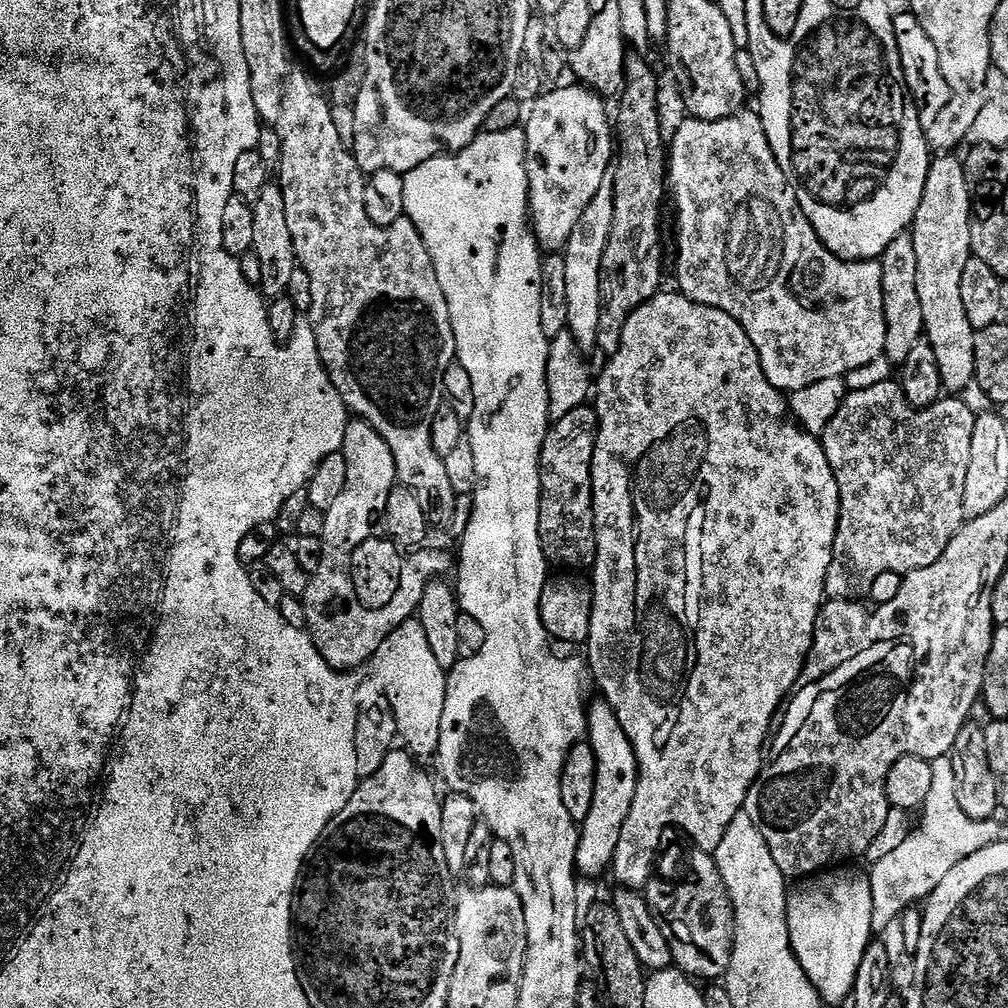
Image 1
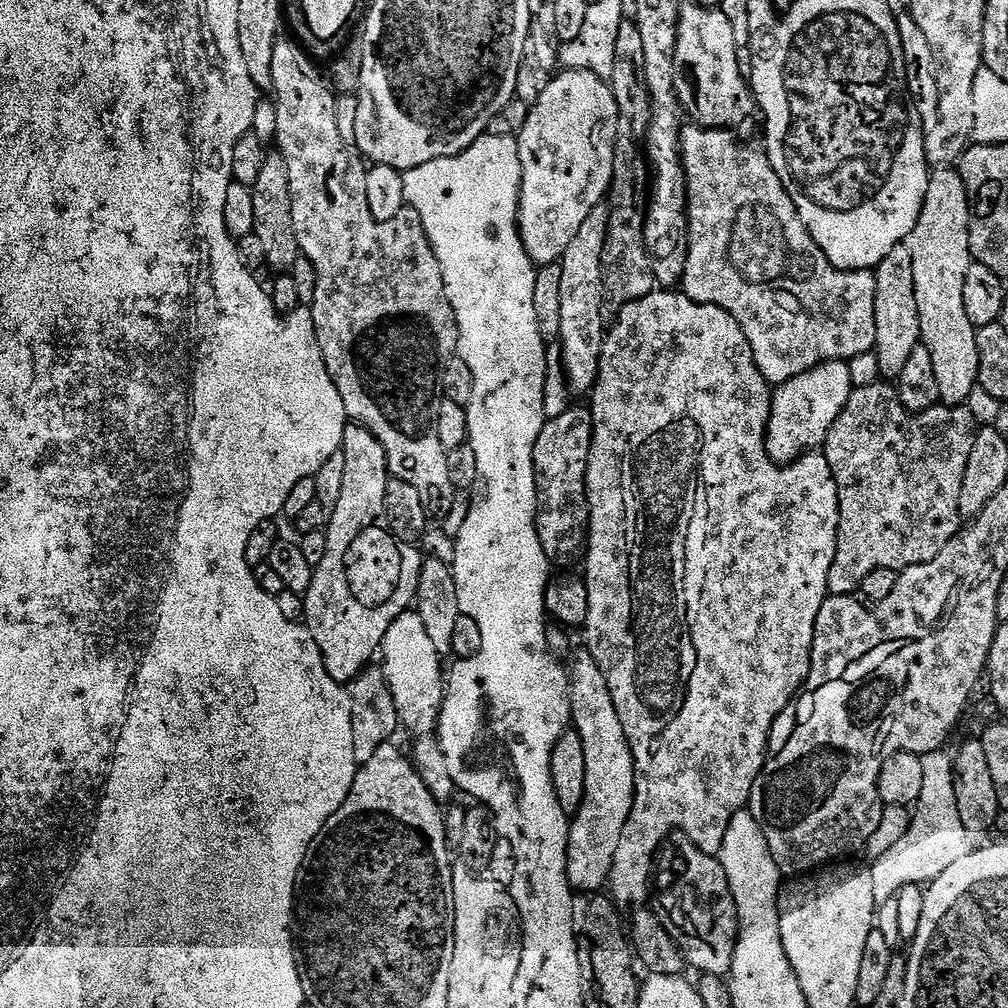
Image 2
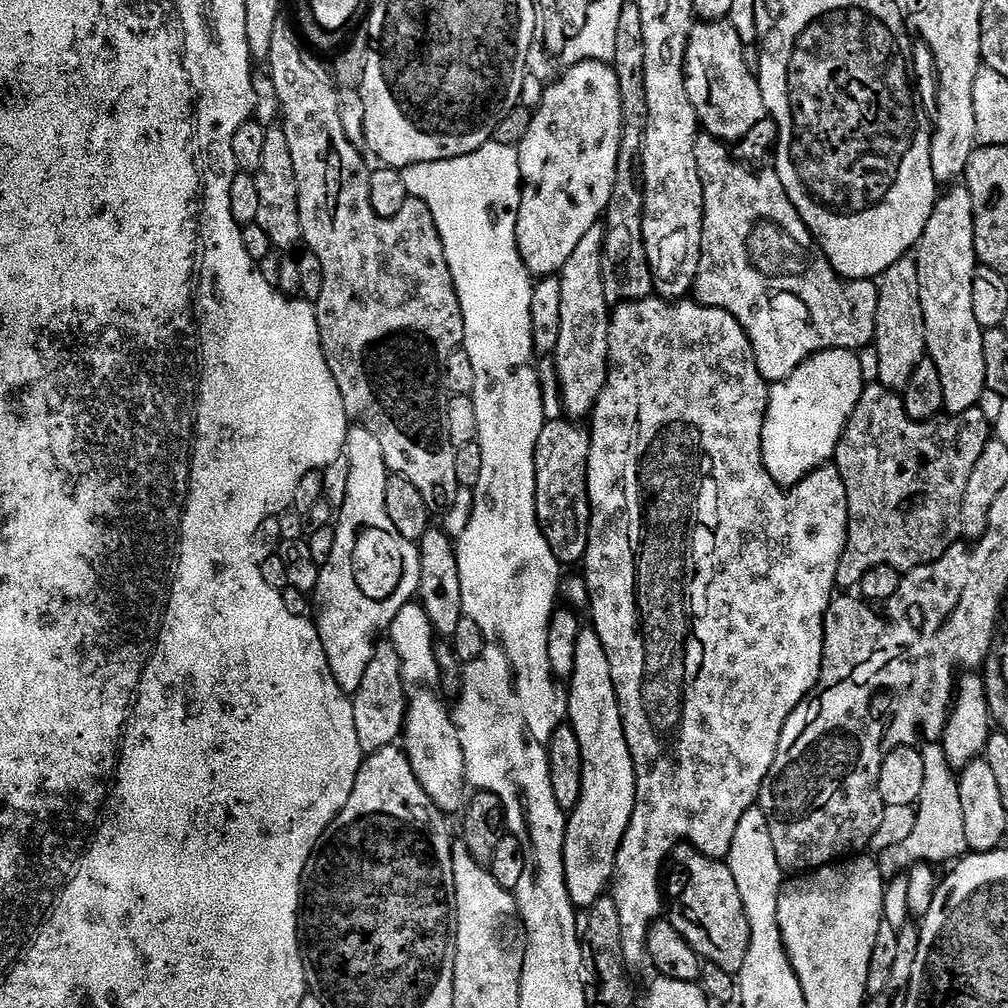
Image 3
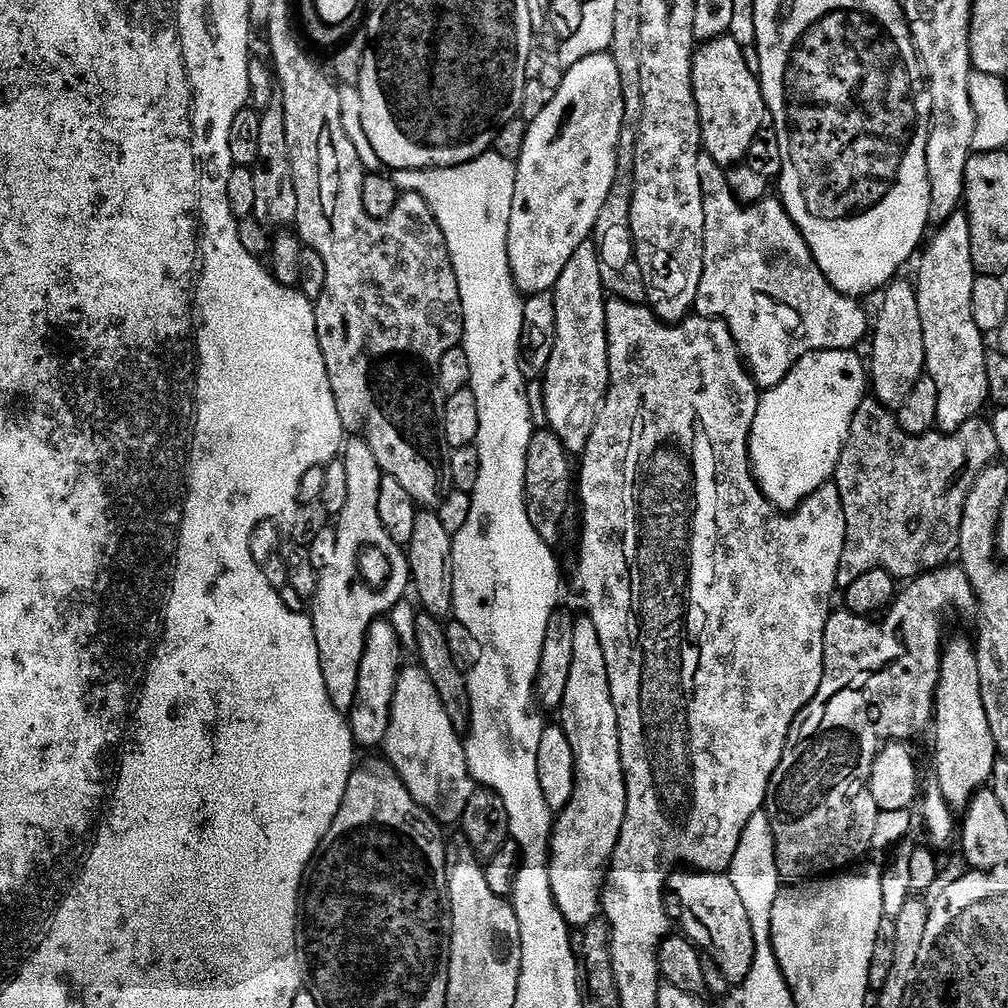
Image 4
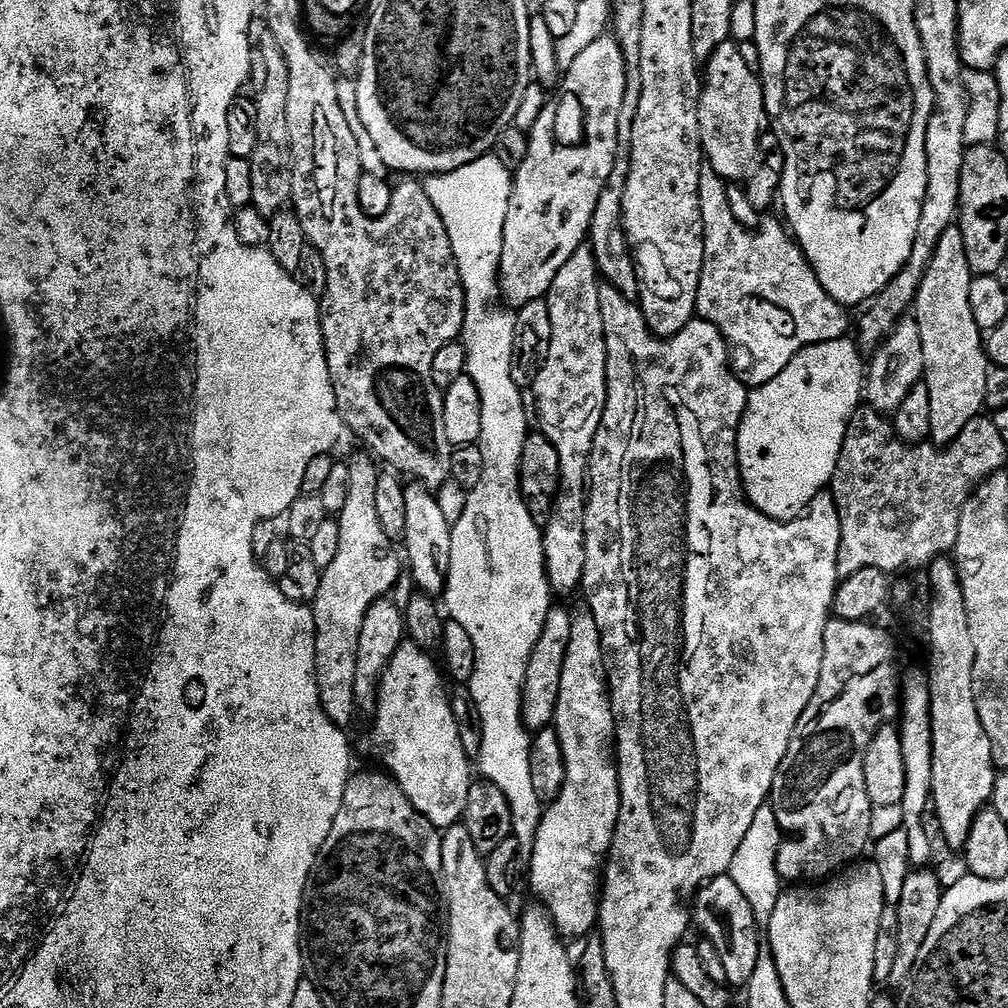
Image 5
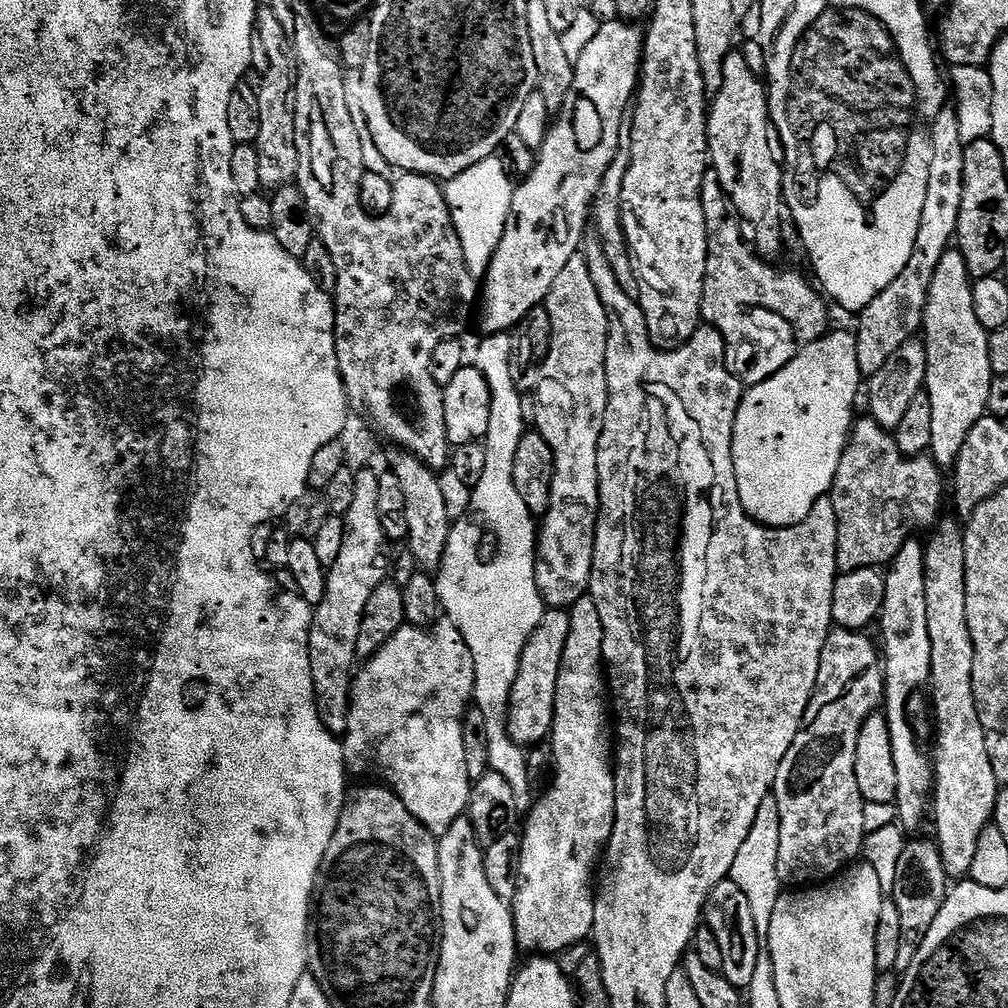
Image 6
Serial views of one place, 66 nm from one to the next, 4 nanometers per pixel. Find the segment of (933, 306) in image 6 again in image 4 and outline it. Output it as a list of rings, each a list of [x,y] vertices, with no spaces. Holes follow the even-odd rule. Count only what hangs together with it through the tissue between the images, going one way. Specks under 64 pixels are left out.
[[[958,210],[945,224],[939,225],[931,233],[920,260],[920,273],[914,276],[918,306],[922,314],[922,328],[926,342],[926,372],[932,376],[938,386],[938,418],[939,431],[953,432],[973,418],[979,417],[984,403],[989,403],[988,395],[988,352],[984,348],[985,333],[980,331],[978,322],[974,320],[972,299],[974,298],[974,282],[978,269],[972,257],[972,222],[963,211]]]

